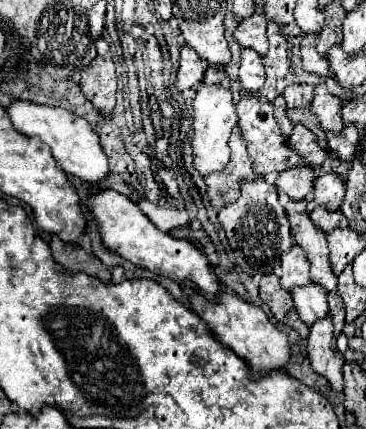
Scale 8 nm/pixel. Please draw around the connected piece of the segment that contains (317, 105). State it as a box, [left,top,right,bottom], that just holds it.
[311,84,343,134]

